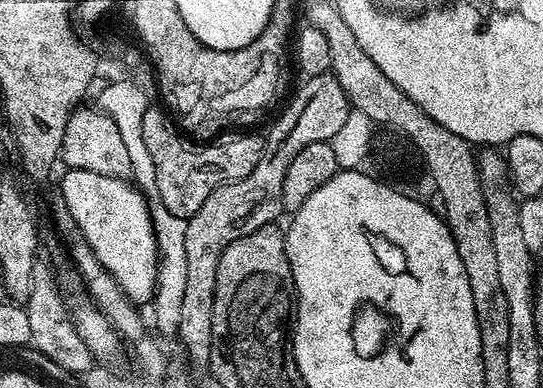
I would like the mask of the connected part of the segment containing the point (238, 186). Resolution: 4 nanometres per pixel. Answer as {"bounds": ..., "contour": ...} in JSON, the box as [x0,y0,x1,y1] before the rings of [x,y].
{"bounds":[178,75,350,365],"contour":[[[313,75],[303,80],[305,83],[296,91],[296,96],[288,103],[288,108],[276,119],[276,124],[269,129],[264,139],[262,157],[258,165],[244,179],[235,183],[224,183],[187,219],[186,225],[186,298],[182,301],[182,321],[178,340],[184,351],[202,365],[208,363],[212,348],[212,326],[214,317],[214,289],[220,254],[238,237],[254,233],[268,223],[276,223],[282,215],[282,181],[286,181],[286,169],[294,157],[306,145],[327,143],[338,133],[345,122],[350,104],[342,85],[338,85],[336,76]]]}

